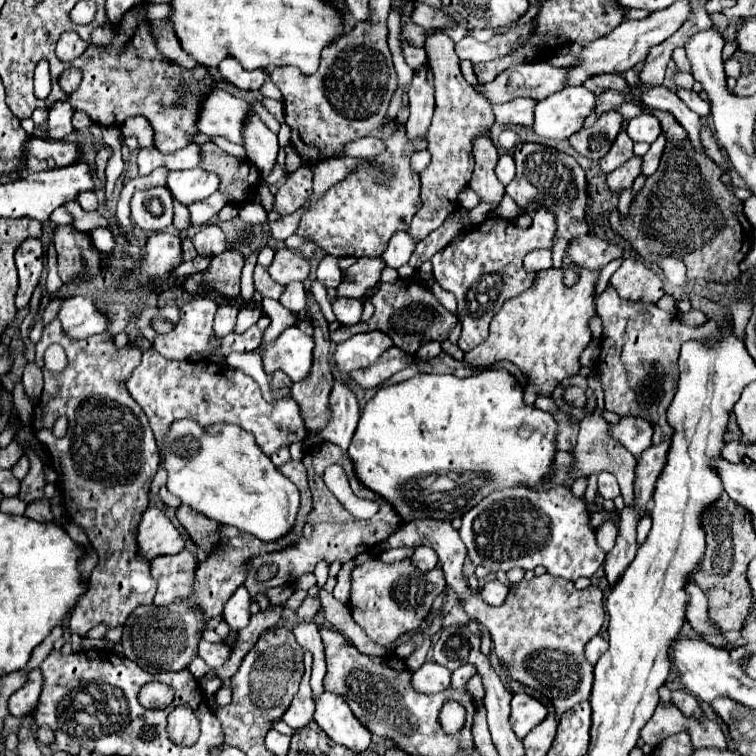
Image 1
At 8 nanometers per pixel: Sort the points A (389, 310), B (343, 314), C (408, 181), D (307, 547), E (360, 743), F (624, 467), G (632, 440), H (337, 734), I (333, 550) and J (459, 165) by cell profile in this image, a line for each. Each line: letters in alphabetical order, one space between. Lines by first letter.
A
B
C
D I
E H
F
G
J

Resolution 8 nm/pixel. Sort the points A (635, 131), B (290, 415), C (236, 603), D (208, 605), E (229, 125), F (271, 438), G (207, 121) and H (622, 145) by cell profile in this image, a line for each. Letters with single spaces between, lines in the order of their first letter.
A
B F
C
D
E G
H

